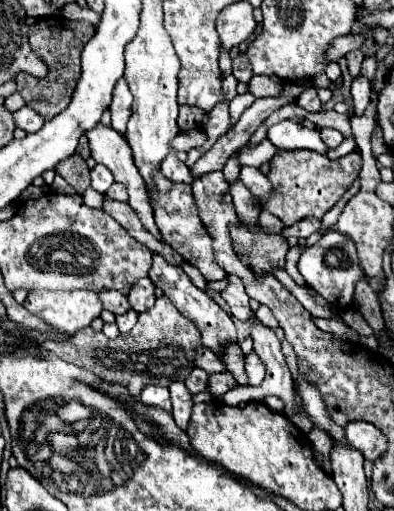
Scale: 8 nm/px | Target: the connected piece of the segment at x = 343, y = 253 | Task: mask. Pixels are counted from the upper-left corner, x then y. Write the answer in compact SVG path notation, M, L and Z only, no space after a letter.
M326 232L314 246L304 250L298 262L298 270L304 276L306 284L322 294L330 304L338 308L348 308L354 300L354 284L364 276L358 264L356 256L356 246L352 240L348 240L340 232Z

